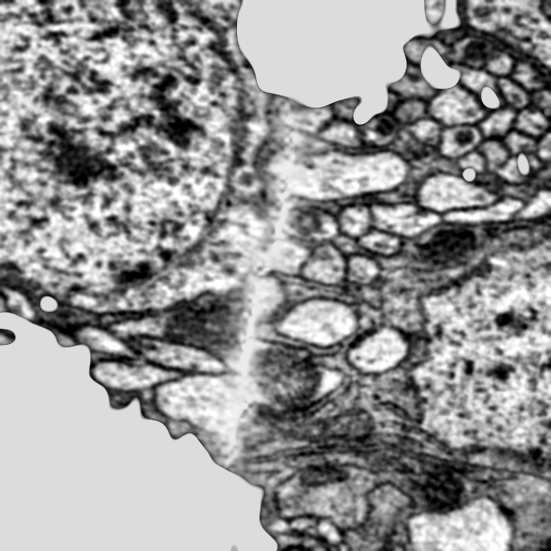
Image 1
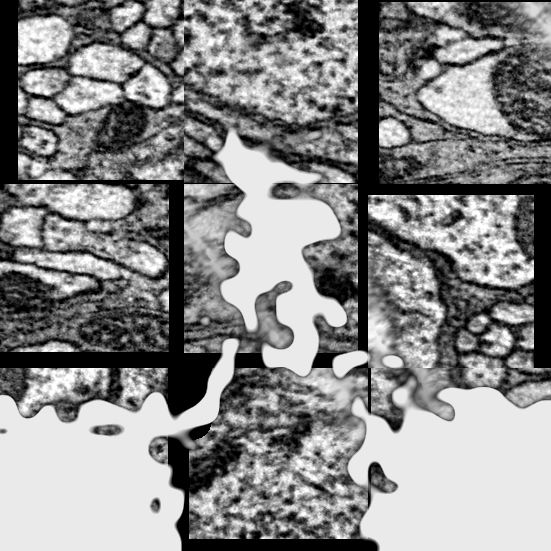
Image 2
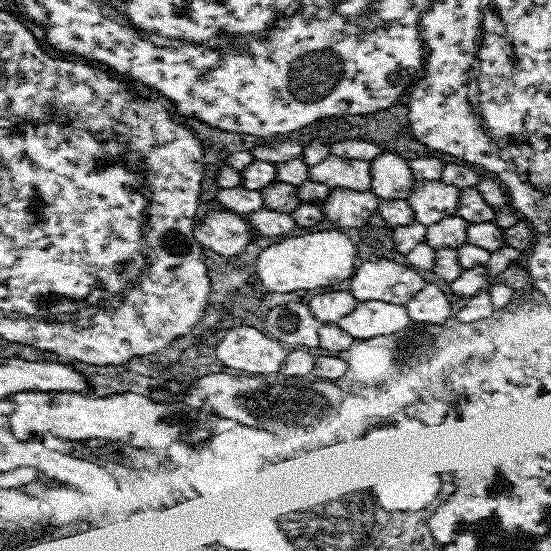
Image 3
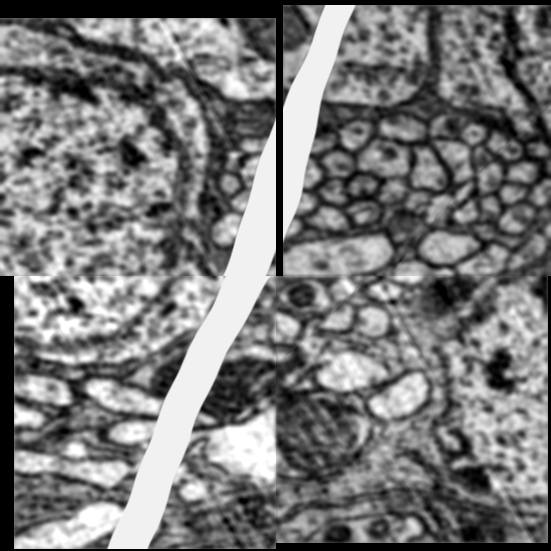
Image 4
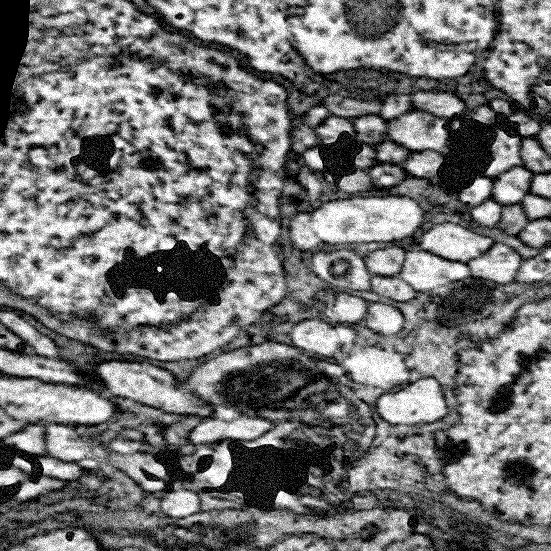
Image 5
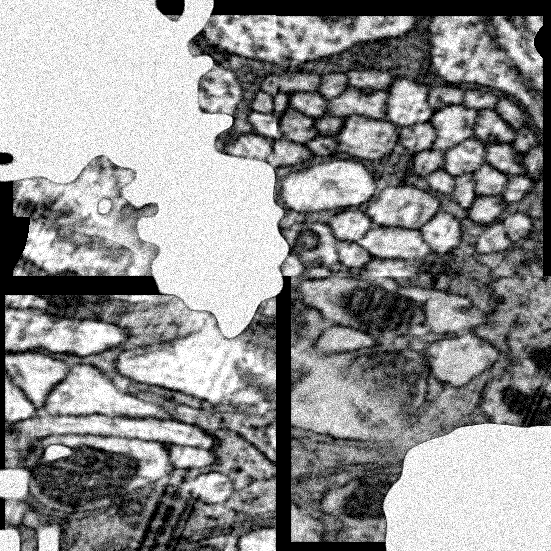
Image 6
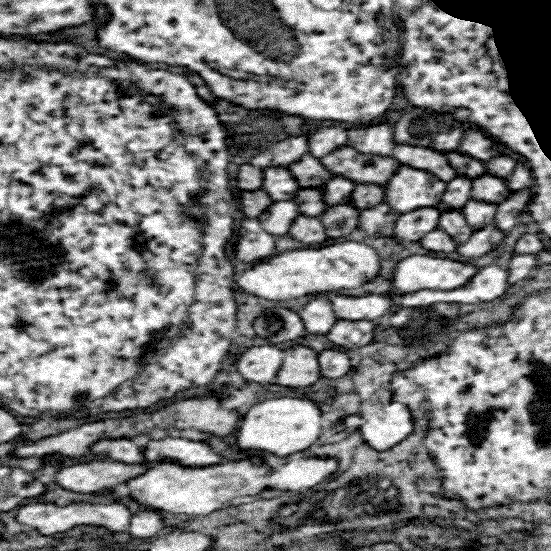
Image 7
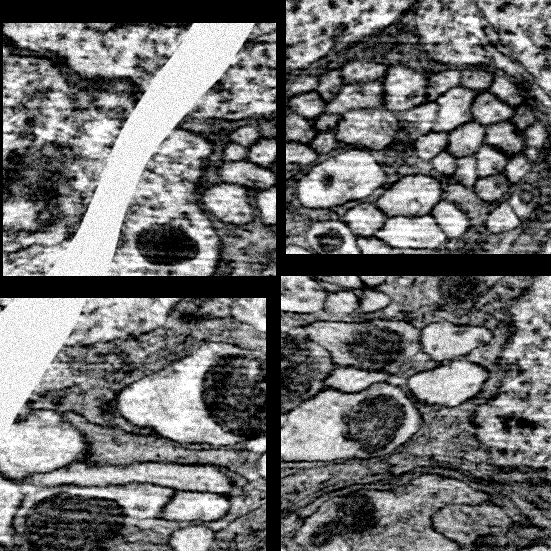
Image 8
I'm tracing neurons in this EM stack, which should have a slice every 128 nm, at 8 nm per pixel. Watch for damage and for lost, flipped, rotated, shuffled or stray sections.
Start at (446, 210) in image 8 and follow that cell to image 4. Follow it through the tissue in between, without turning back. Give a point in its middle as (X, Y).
(492, 262)

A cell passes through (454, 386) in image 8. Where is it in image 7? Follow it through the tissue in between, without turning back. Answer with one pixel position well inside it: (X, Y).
(388, 422)

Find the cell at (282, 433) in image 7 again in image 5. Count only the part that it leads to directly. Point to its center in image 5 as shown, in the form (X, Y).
(371, 368)

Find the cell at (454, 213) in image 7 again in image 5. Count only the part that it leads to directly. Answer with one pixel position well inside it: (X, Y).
(513, 220)

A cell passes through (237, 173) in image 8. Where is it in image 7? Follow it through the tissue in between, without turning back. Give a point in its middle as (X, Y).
(281, 215)

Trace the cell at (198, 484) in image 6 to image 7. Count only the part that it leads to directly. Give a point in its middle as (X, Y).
(146, 524)

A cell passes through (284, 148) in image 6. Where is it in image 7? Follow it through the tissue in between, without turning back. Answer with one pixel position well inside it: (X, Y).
(311, 231)

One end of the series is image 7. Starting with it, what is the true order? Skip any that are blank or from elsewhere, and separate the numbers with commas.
7, 1, 4, 5, 2, 3, 6, 8

